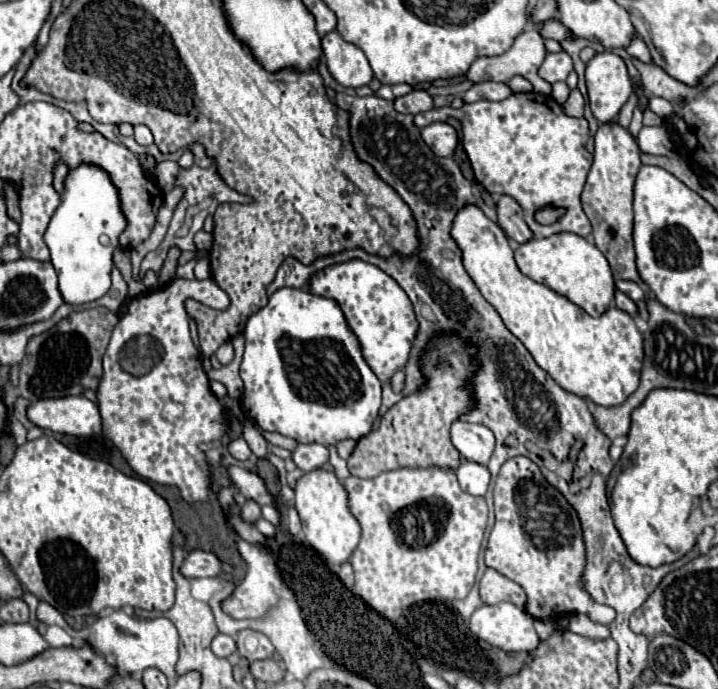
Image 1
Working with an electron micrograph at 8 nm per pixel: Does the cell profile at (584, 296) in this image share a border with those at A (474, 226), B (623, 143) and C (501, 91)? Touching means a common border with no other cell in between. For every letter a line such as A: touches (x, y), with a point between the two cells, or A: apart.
A: touches (556, 292)
B: touches (603, 256)
C: apart

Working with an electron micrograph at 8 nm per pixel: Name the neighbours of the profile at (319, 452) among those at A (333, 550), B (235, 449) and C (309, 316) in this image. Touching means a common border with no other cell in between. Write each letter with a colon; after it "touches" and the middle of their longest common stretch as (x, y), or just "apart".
A: touches (316, 468)
B: apart
C: touches (313, 442)

